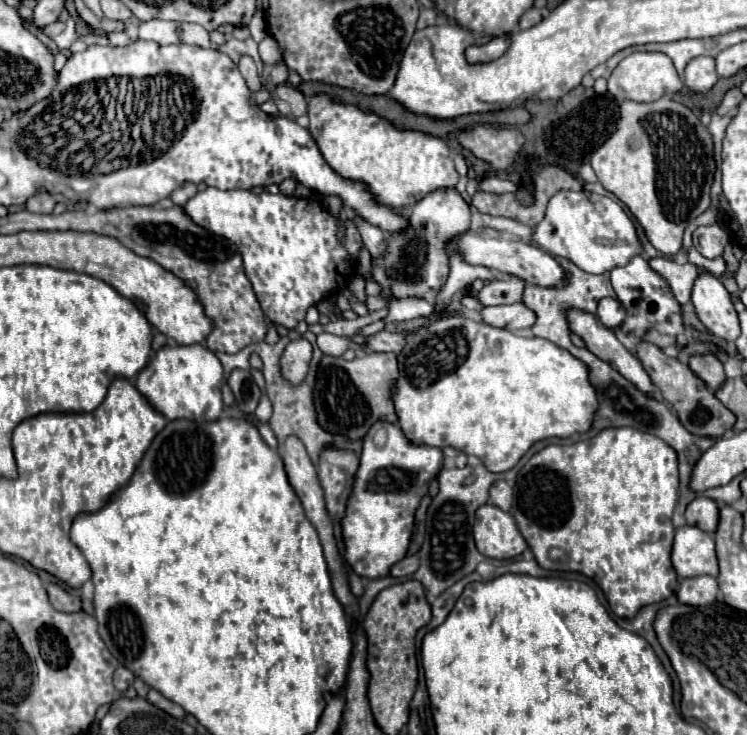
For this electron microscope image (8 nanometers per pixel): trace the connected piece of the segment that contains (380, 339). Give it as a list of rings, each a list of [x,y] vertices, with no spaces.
[[[379,331],[379,333],[371,335],[363,345],[365,345],[365,351],[393,351],[393,353],[397,353],[405,345],[405,335],[407,333]]]

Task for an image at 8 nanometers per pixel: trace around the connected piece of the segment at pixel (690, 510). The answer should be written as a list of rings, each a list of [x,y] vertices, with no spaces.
[[[695,497],[685,509],[687,525],[699,527],[705,533],[715,533],[719,521],[719,505],[709,497]]]

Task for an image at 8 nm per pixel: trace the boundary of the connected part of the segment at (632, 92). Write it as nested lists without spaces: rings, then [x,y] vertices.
[[[635,51],[635,53],[627,55],[613,69],[607,83],[609,83],[609,93],[617,101],[625,101],[625,99],[653,101],[653,99],[659,99],[663,95],[679,93],[683,89],[683,79],[677,75],[677,69],[675,69],[673,61],[669,59],[669,55],[665,55],[665,53],[645,53],[645,51]]]

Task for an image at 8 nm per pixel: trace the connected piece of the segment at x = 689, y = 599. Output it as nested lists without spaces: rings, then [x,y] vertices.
[[[711,575],[689,577],[679,583],[677,599],[685,605],[711,605],[717,597],[717,579]]]

